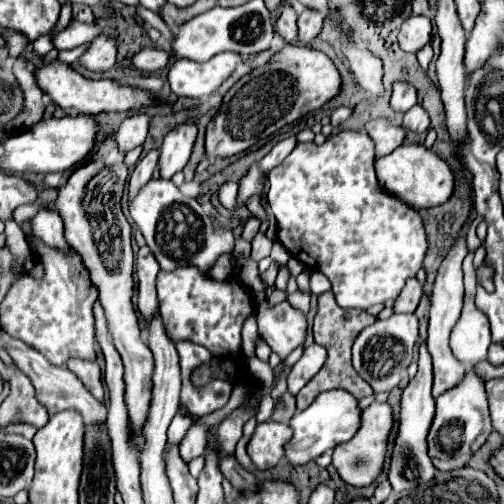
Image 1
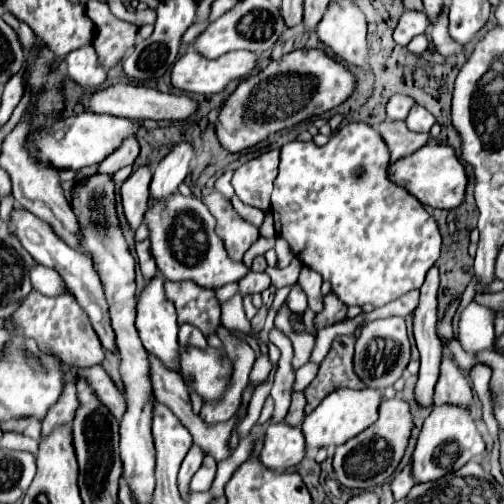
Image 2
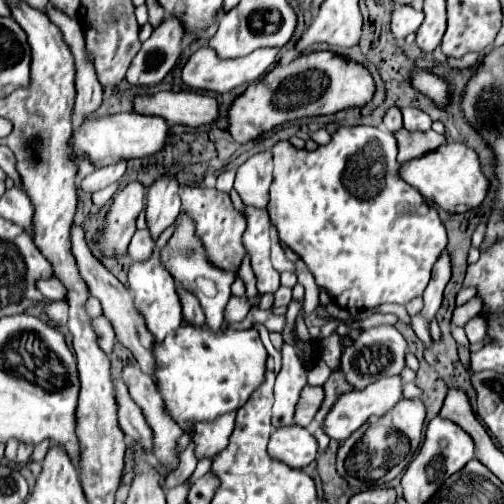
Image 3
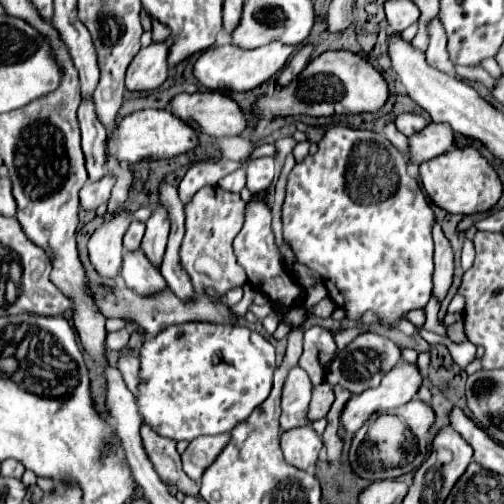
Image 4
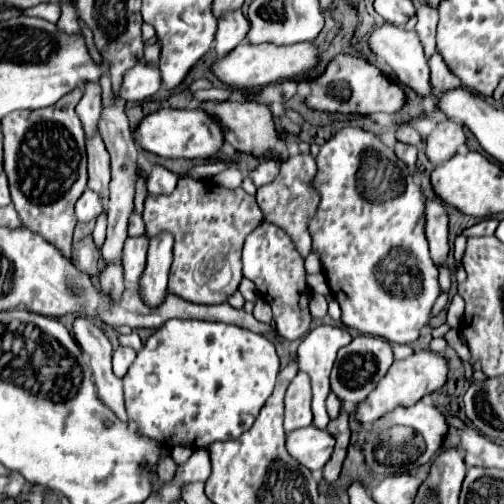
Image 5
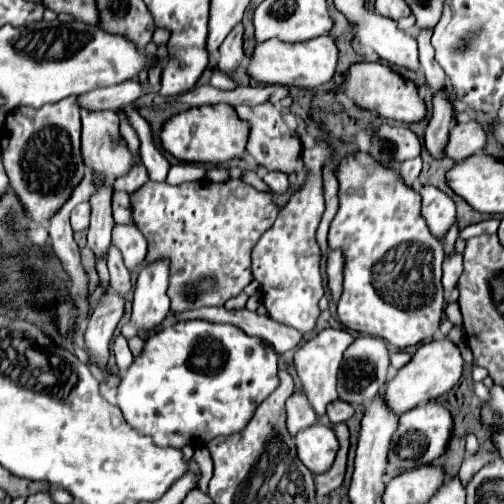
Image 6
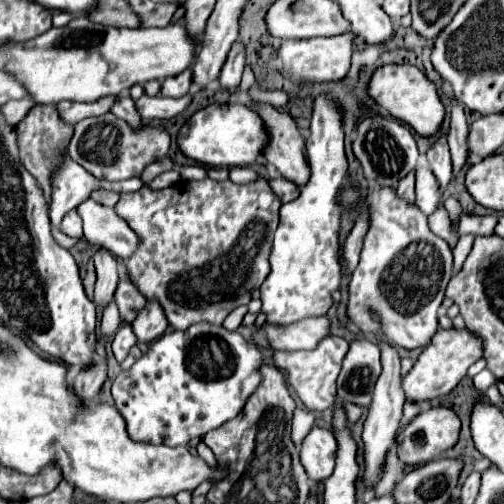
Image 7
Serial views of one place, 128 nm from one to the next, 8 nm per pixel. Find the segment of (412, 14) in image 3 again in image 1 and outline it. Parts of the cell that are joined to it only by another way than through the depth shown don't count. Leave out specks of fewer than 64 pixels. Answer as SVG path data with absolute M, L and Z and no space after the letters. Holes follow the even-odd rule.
M410 16L400 32L398 32L398 42L404 52L418 52L430 42L430 32L432 32L432 22L426 16Z

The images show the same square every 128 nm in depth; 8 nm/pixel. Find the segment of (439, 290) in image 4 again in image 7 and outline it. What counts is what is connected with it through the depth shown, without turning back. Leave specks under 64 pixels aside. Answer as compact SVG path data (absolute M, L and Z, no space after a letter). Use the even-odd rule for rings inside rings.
M424 164L416 170L416 206L430 216L444 204L444 194L440 192L438 180L432 170Z

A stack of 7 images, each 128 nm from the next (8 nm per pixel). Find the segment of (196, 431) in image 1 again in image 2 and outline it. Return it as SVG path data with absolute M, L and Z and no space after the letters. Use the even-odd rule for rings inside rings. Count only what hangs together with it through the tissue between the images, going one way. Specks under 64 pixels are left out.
M192 444L190 450L188 450L188 454L182 460L182 466L180 466L180 472L178 472L178 484L180 484L180 492L182 492L184 498L188 498L190 480L192 480L194 472L200 468L202 458L204 458L204 450L200 446Z

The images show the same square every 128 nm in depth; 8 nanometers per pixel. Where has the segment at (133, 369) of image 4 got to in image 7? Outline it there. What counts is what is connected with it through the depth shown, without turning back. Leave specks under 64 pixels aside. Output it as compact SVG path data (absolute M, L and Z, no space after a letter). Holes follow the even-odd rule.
M126 324L122 328L118 328L118 332L114 334L114 340L112 340L112 352L116 356L118 362L122 362L126 356L128 356L128 350L136 344L136 336L132 332L132 328Z

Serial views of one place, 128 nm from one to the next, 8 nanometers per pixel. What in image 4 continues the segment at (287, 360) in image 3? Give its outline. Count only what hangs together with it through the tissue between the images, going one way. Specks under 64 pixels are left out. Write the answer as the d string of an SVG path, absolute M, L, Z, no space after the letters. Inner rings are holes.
M300 366L290 368L288 378L282 386L282 414L280 414L282 430L308 424L306 410L308 410L310 390L312 390L312 384L308 374Z

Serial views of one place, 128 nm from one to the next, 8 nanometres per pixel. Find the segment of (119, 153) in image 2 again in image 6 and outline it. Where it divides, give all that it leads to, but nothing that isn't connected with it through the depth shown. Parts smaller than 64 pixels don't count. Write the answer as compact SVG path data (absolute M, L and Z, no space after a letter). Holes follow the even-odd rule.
M82 202L82 204L78 204L72 210L72 230L74 232L86 230L88 228L88 222L90 222L90 204L88 202Z

